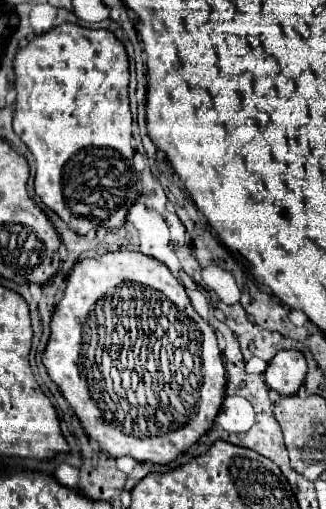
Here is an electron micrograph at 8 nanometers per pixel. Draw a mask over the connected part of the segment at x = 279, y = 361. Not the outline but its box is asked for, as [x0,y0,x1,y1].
[265,349,307,397]

